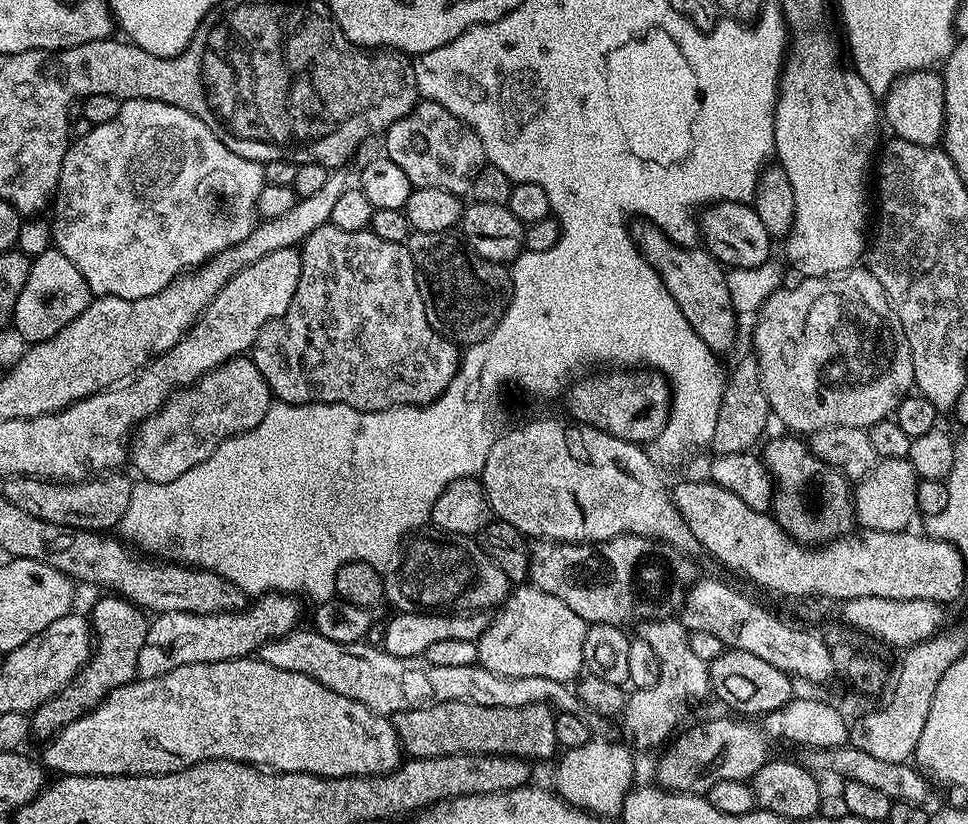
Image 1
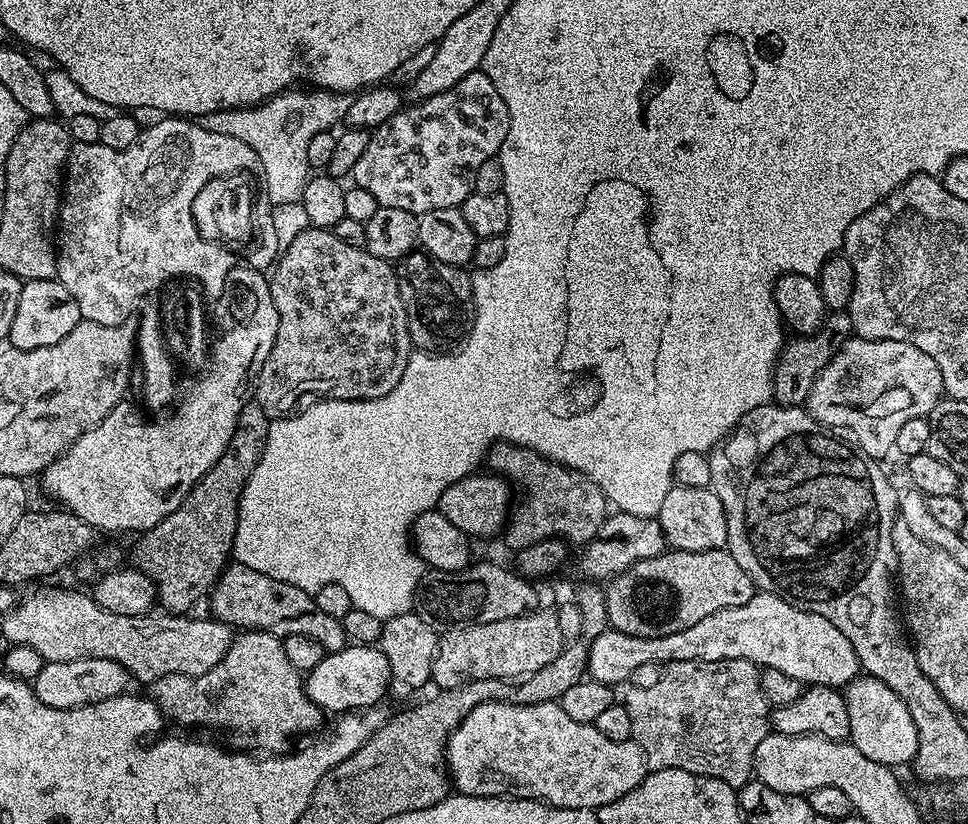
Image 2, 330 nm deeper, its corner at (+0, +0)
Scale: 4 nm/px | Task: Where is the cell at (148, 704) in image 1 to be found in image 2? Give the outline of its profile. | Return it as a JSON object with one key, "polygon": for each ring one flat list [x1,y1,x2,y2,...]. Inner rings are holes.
{"polygon":[[241,631,233,639,230,650,226,650,222,662,214,666,214,670,201,676,166,674,151,681,150,688,151,699,156,701,156,707,171,723,173,720,174,723,185,724,188,728,217,728,220,732,233,732,241,749,259,750,264,754,283,753,295,732,315,733,326,719,322,709,308,696,305,677,294,670,294,666,290,666,283,639,269,632]]}

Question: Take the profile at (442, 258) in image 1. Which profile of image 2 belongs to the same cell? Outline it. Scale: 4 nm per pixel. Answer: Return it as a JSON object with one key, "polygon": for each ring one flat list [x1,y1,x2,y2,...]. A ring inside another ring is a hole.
{"polygon":[[423,250,409,252,395,261,394,267,398,290,402,294,402,306,406,310,410,326,413,349,424,354,436,354,441,350,451,349,472,327,476,303,472,293,471,275,464,268,438,262]]}

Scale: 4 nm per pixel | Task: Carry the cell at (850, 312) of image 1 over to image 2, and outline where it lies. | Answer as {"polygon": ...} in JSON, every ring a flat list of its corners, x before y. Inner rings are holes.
{"polygon":[[853,335,843,346,832,356,832,361,826,365,818,374,818,378,814,382,814,386,810,390,806,401,806,411,813,416,818,423,825,429,836,430,832,428,841,428,844,432,849,432,853,436,855,447,863,452,866,456,871,456,873,460,883,461,883,456,890,453,896,447,896,439,898,438,898,429,905,422,910,422,910,418,922,418,927,416,929,412,934,410,934,406,945,395,944,383,942,382,942,370,938,370,938,362,934,362,934,358,930,358,930,354,922,354,922,350,918,350,918,346,914,346,910,342,898,342,897,340,867,340,858,335]]}

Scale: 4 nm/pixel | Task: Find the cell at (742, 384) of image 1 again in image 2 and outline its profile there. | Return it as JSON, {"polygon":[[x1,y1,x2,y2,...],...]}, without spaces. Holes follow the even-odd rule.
{"polygon":[[847,311,832,312,815,336,796,336,780,349,776,369,772,371,772,400,781,408,799,408,807,401,818,374,832,361,832,356,853,335,852,319]]}

